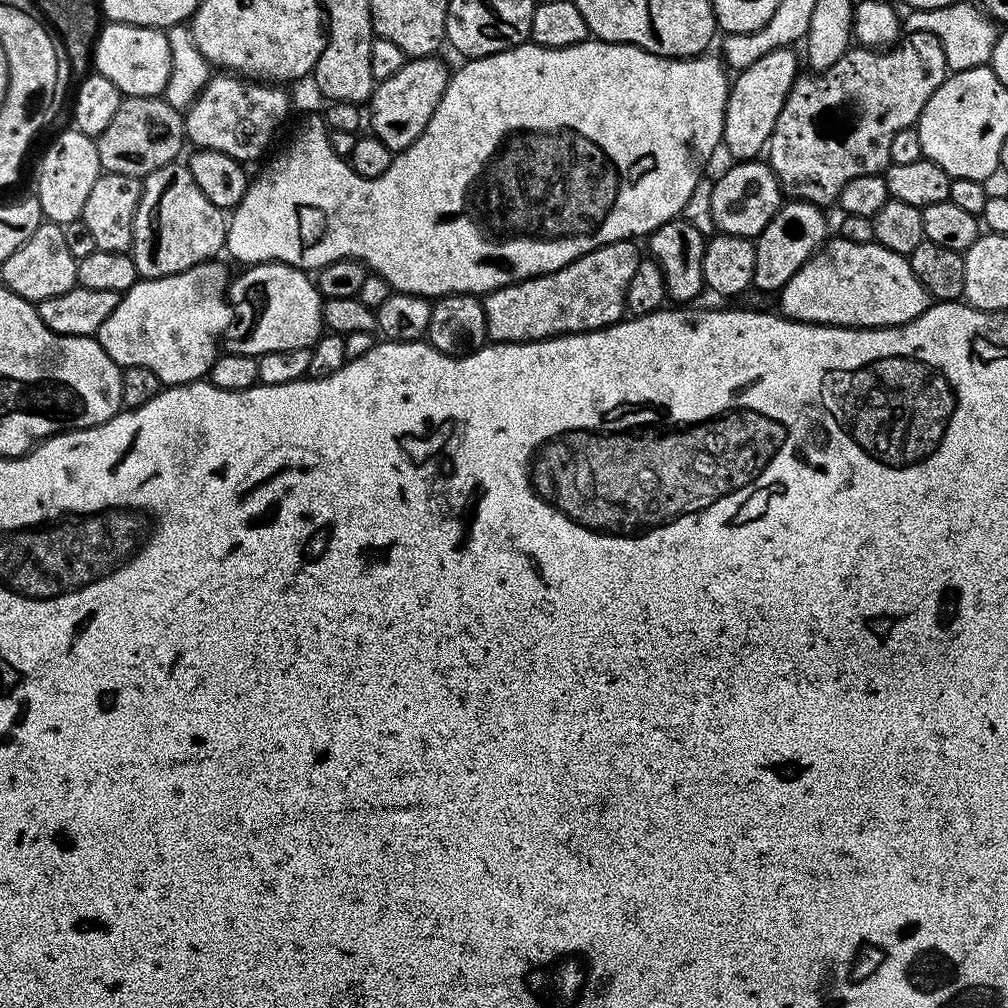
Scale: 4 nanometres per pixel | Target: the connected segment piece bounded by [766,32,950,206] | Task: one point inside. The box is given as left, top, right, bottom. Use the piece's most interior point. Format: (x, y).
(837, 125)

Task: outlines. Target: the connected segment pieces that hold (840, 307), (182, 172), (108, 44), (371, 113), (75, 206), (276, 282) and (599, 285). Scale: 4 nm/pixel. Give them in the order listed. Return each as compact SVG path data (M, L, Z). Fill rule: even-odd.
M839 238L829 239L819 252L814 253L814 255L800 267L798 274L794 274L794 278L790 278L790 282L786 282L786 286L780 289L778 299L780 299L781 308L779 308L779 311L783 313L787 319L797 320L799 324L830 324L833 328L894 328L916 320L930 307L928 291L922 286L922 282L918 282L914 270L910 270L907 256L899 256L894 250L886 250L875 242L863 244L862 242L846 242Z
M173 162L154 170L149 176L143 177L138 210L134 214L130 249L137 277L153 280L185 272L199 264L215 261L219 257L216 255L225 251L227 238L228 220L225 209L214 206L214 202L210 202L210 198L206 198L206 194L202 194L202 190L198 190L198 182L194 182L187 163Z
M105 23L94 49L94 68L110 78L124 96L158 96L170 78L170 42L167 31L133 24Z
M421 56L409 59L402 66L402 70L398 70L398 74L394 74L394 78L381 80L373 87L370 103L367 105L367 108L369 107L368 112L366 108L367 123L368 120L372 123L371 135L376 136L378 142L382 142L382 146L386 146L393 154L404 152L420 137L422 130L426 130L438 102L442 102L442 94L446 90L449 79L450 69L443 59L436 56Z
M75 130L64 132L44 152L36 168L34 199L40 204L40 215L49 224L66 225L84 215L86 198L101 174L96 141Z
M253 264L245 267L241 276L231 277L226 293L232 305L232 324L222 340L224 352L246 354L259 358L274 350L298 350L311 348L322 335L324 328L324 309L322 297L316 288L313 277L307 271L292 268L288 264Z
M635 239L610 242L590 250L558 270L532 276L528 280L517 280L515 284L507 284L487 293L483 302L488 340L497 344L529 344L532 340L552 340L556 336L575 336L577 332L597 332L600 328L619 324L626 316L626 286L630 286L630 278L634 278L634 270L638 270L642 259L636 244Z

